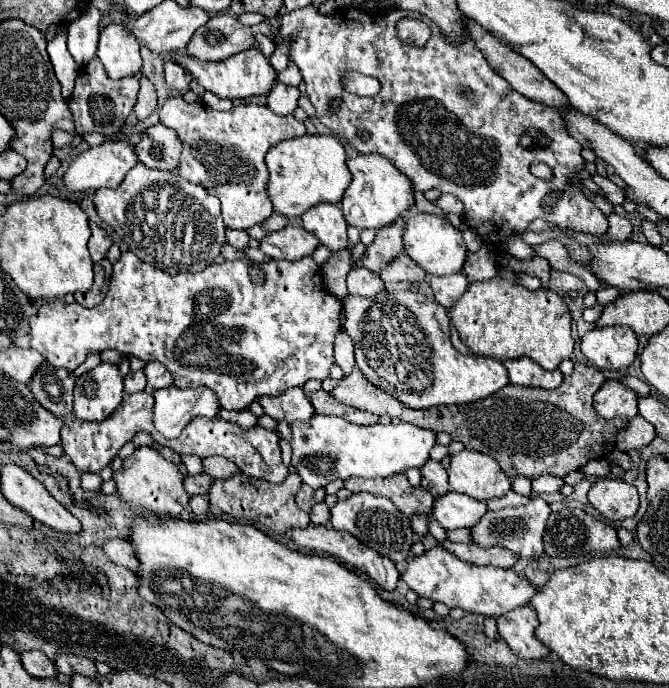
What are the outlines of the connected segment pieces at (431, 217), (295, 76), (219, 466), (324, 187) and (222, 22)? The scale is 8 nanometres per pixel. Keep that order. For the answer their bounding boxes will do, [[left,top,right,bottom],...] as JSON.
[[404,214,466,276],[277,61,302,87],[202,456,238,478],[266,134,350,220],[186,14,278,60]]

